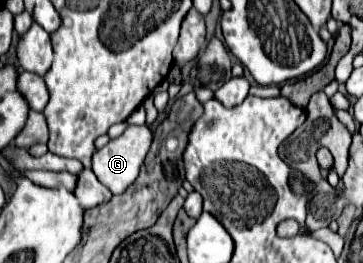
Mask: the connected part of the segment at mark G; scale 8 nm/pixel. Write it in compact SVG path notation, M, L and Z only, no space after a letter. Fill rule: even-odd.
M127 125L127 129L117 137L117 139L111 139L103 149L95 151L93 157L91 157L91 169L93 173L97 175L97 179L115 195L123 193L139 175L139 169L143 165L143 159L149 151L149 145L151 145L151 129L147 125Z

